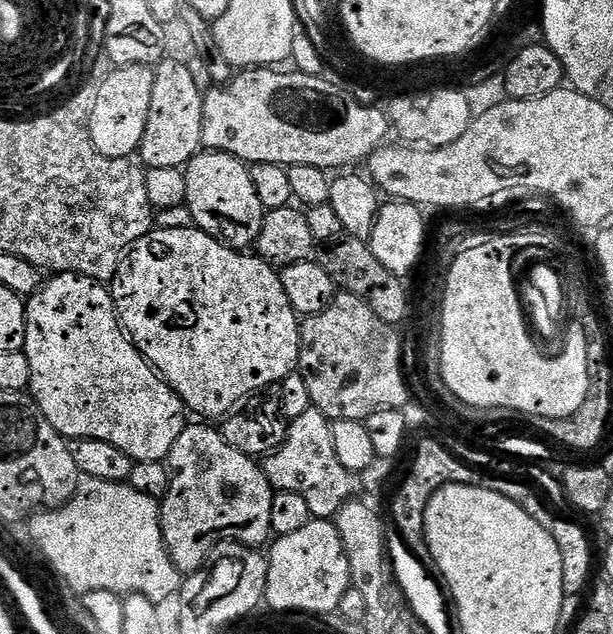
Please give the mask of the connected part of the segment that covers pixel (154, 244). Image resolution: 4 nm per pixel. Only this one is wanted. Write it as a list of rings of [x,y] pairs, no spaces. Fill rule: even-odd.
[[[155,227],[147,237],[142,237],[131,245],[126,256],[118,264],[118,273],[109,286],[114,297],[115,310],[121,326],[135,347],[143,354],[148,364],[174,389],[191,414],[199,413],[199,418],[218,417],[222,419],[231,411],[237,410],[240,403],[245,402],[251,393],[260,393],[274,387],[277,381],[282,381],[291,372],[297,370],[300,351],[302,350],[302,330],[300,317],[295,313],[288,295],[284,291],[284,283],[279,277],[279,270],[270,265],[259,255],[252,255],[246,251],[230,249],[214,238],[210,238],[202,229],[161,229]]]

